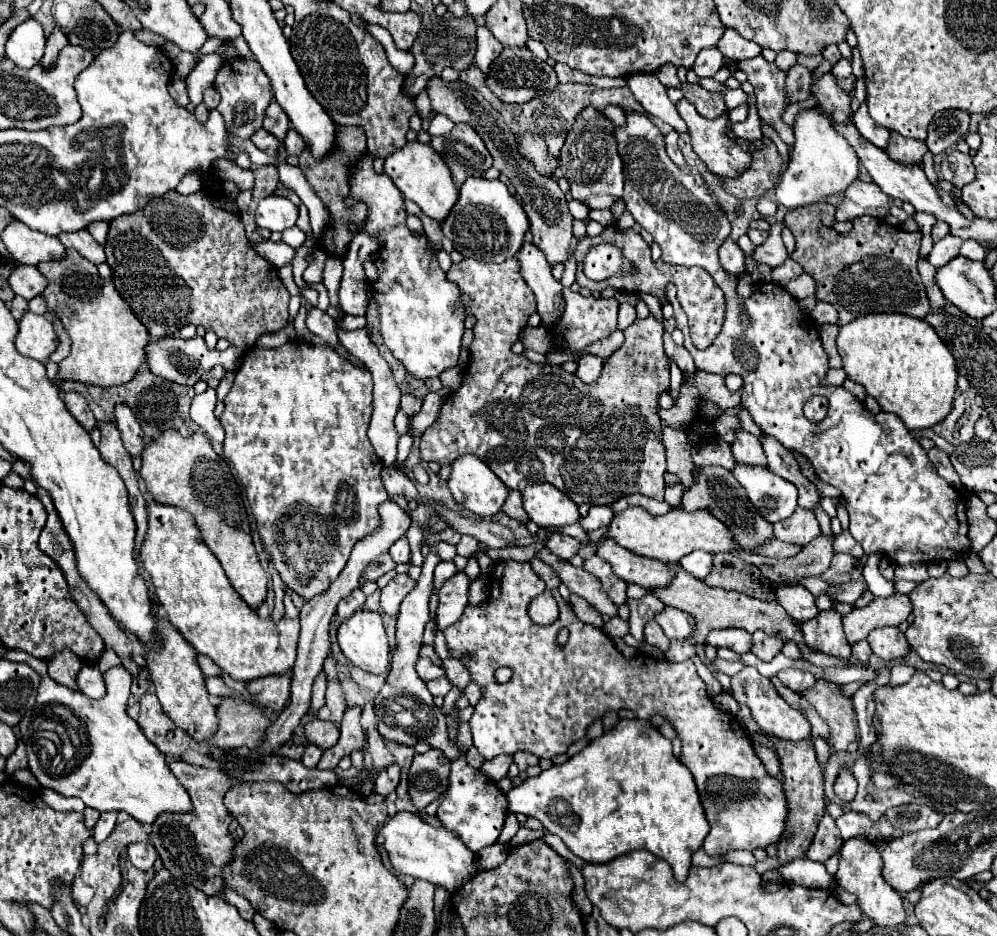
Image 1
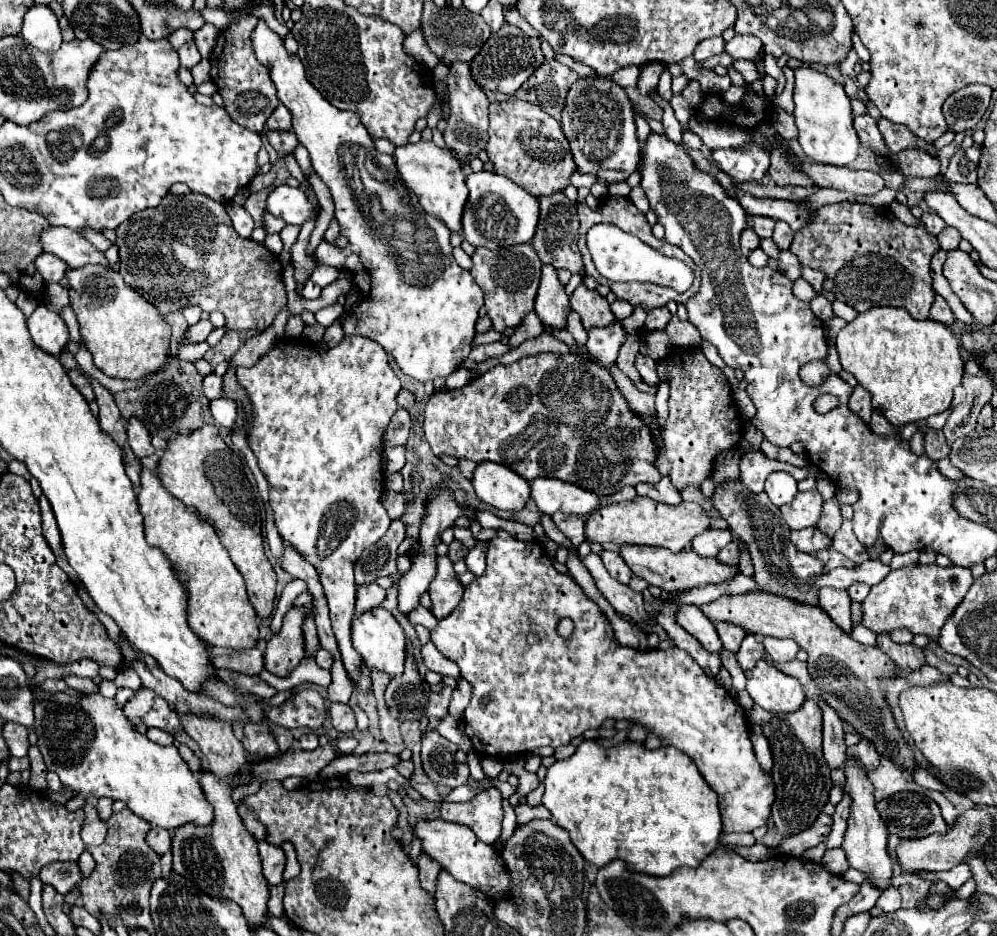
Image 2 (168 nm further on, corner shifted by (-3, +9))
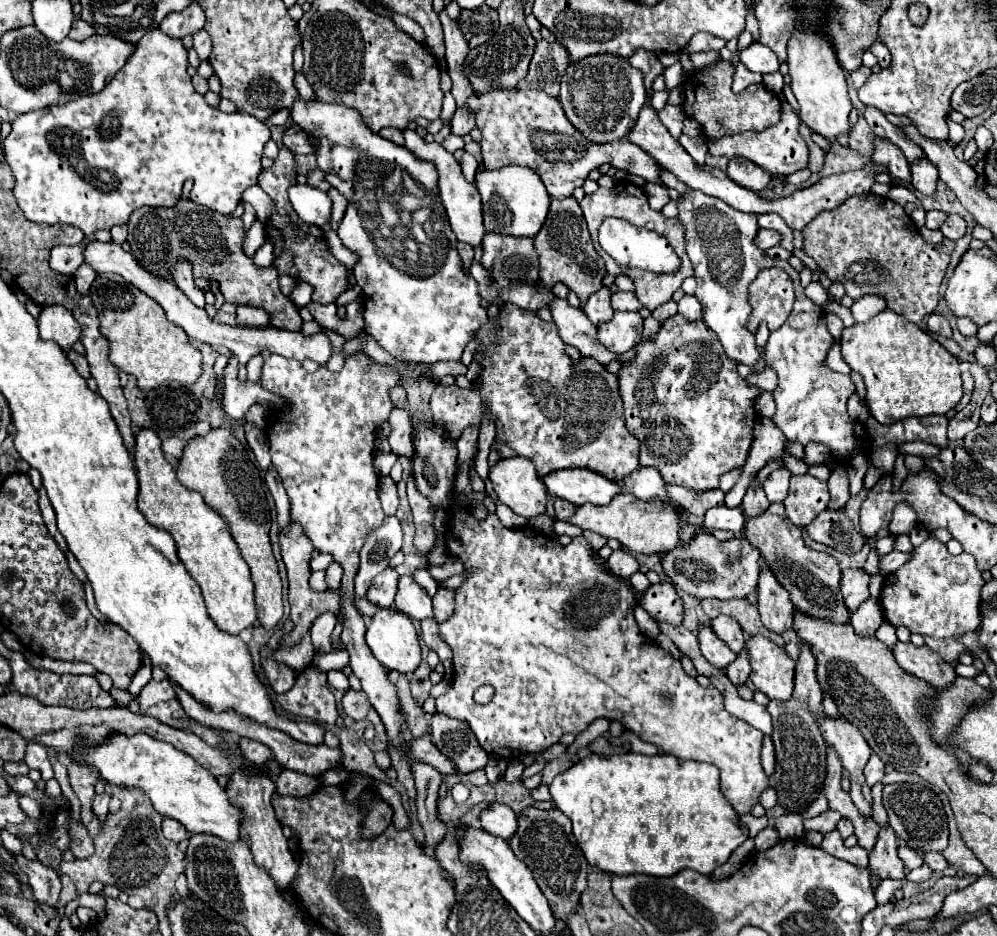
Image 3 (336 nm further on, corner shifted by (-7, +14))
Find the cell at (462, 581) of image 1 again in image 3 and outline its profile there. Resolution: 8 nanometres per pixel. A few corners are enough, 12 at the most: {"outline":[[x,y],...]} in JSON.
{"outline":[[437,586],[433,616],[445,622],[453,614],[455,590]]}

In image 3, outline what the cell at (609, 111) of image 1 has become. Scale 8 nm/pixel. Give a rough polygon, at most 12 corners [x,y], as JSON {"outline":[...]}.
{"outline":[[664,168],[660,178],[665,185],[685,192],[687,188],[674,174]]}

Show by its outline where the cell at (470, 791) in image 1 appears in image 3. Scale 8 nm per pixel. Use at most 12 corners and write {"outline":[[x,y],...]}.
{"outline":[[491,802],[479,814],[485,832],[509,840],[517,814],[503,802]]}

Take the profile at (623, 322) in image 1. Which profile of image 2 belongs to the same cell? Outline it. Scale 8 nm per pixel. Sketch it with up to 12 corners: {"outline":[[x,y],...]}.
{"outline":[[615,301],[611,311],[617,319],[625,319],[633,313],[633,305]]}

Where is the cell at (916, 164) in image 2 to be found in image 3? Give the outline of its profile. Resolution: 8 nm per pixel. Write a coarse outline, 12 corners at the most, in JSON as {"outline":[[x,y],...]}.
{"outline":[[927,158],[911,162],[911,184],[933,194],[939,170]]}

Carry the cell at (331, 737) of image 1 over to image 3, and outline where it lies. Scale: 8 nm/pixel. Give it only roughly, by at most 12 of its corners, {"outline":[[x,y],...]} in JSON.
{"outline":[[347,690],[343,712],[351,720],[365,720],[369,700],[363,692]]}

